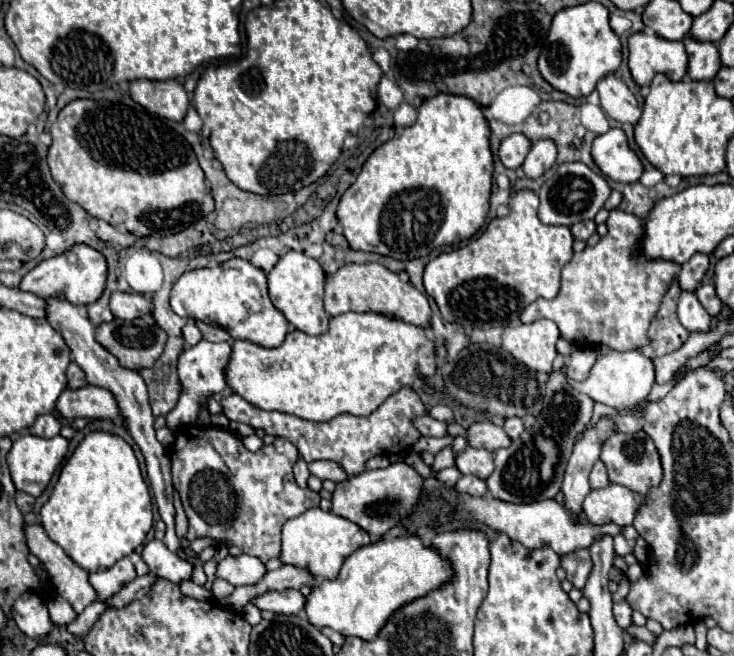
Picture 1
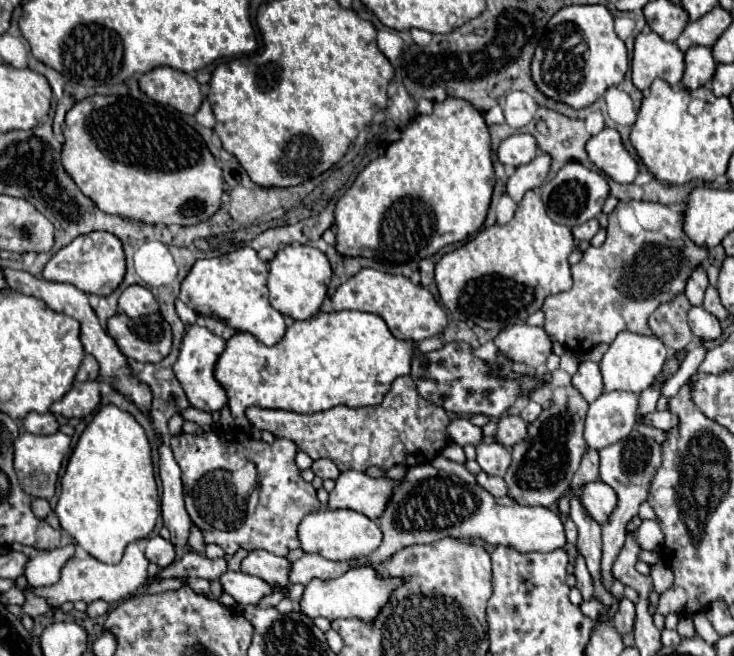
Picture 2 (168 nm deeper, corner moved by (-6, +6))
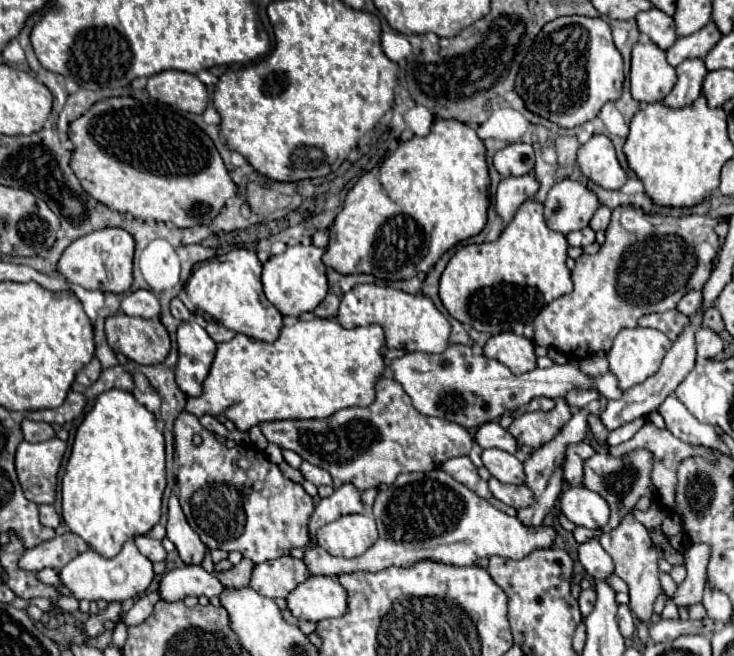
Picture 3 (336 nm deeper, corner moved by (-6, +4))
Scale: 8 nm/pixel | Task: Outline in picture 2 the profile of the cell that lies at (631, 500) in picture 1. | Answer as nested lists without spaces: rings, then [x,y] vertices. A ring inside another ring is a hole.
[[[598,480],[582,488],[580,502],[592,520],[604,524],[612,514],[612,510],[616,508],[616,494],[610,486],[604,486],[604,482]]]

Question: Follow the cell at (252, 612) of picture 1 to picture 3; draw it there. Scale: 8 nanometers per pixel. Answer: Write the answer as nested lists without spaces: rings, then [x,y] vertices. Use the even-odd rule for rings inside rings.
[[[282,556],[276,560],[266,560],[256,564],[250,578],[250,588],[266,598],[286,598],[292,588],[308,578],[308,570],[302,560],[292,556]]]

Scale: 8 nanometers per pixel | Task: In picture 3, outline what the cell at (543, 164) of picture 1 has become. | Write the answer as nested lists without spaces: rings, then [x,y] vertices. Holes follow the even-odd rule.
[[[530,172],[528,176],[502,178],[496,192],[496,212],[498,216],[502,216],[504,224],[508,224],[514,218],[520,204],[532,198],[538,192],[538,188],[540,188],[540,182],[536,180],[534,172]]]

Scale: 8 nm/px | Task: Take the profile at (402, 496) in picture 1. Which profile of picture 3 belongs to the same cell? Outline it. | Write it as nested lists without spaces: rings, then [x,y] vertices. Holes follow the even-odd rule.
[[[346,482],[340,488],[336,488],[332,496],[322,498],[322,502],[316,506],[310,518],[310,534],[314,534],[328,522],[334,522],[338,516],[364,514],[364,512],[366,506],[362,502],[362,492],[352,482]]]

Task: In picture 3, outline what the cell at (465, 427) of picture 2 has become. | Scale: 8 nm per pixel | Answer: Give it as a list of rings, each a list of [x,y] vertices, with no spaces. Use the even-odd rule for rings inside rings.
[[[498,422],[482,424],[474,434],[474,442],[480,448],[500,448],[500,450],[506,450],[510,454],[514,454],[516,448],[518,448],[516,440],[508,434],[508,430],[500,428]]]

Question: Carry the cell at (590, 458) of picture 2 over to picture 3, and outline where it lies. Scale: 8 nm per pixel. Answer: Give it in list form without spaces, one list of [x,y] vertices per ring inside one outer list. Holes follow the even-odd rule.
[[[586,442],[574,444],[566,452],[564,462],[564,478],[570,486],[580,486],[584,480],[584,460],[588,460],[594,454],[594,448]]]

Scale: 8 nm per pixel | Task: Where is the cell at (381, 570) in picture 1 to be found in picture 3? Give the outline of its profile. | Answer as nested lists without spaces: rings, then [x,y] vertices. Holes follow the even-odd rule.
[[[310,576],[306,582],[298,584],[286,600],[288,610],[296,618],[310,622],[340,618],[348,612],[348,592],[344,592],[344,586],[336,578]]]

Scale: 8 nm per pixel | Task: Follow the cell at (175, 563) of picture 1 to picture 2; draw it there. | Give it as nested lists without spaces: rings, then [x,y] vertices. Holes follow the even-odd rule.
[[[154,536],[154,538],[148,538],[146,540],[146,558],[154,564],[158,564],[160,568],[172,564],[174,560],[174,546],[172,542],[164,540],[162,536]]]

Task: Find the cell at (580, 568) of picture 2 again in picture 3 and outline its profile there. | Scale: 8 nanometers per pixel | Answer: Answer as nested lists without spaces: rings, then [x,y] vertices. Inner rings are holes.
[[[594,588],[582,590],[578,602],[580,602],[580,612],[582,612],[582,616],[588,616],[588,614],[592,612],[592,608],[594,608],[594,602],[596,602],[596,592],[594,592]]]

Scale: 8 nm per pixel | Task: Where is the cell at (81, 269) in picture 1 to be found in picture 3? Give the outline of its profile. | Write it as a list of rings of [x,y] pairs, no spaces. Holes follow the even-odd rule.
[[[102,228],[80,240],[74,240],[60,256],[56,270],[72,284],[78,284],[86,290],[100,290],[122,294],[132,284],[132,256],[134,240],[122,228]]]

